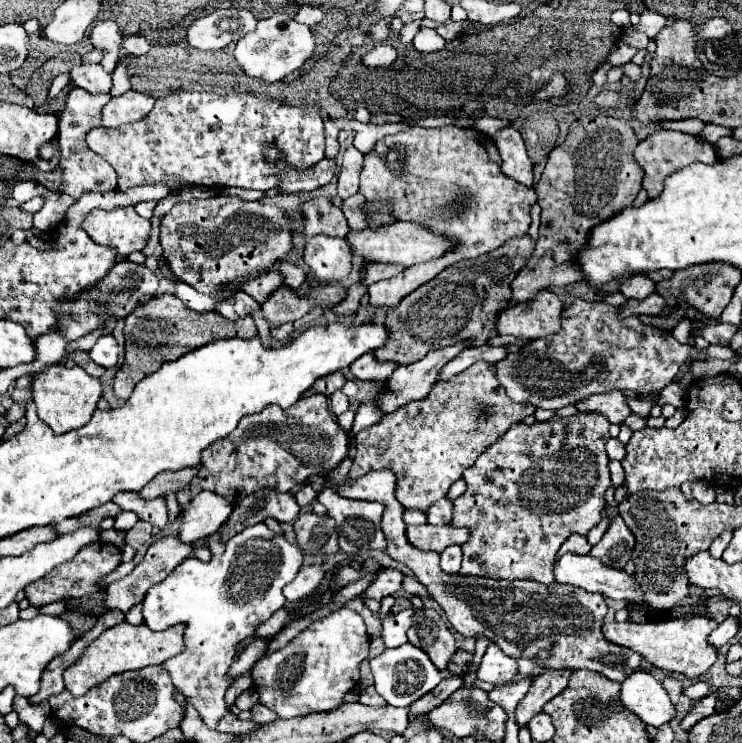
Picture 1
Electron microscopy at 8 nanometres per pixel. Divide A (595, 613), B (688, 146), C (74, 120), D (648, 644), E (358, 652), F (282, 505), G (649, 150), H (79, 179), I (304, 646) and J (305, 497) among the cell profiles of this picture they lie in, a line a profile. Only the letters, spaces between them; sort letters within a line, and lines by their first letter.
A
B G
C H
D
E I
F
J

